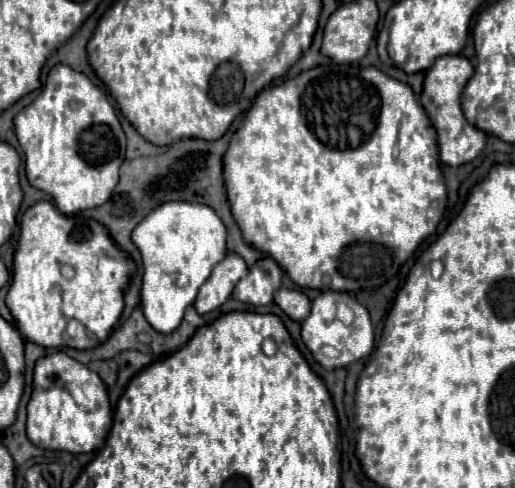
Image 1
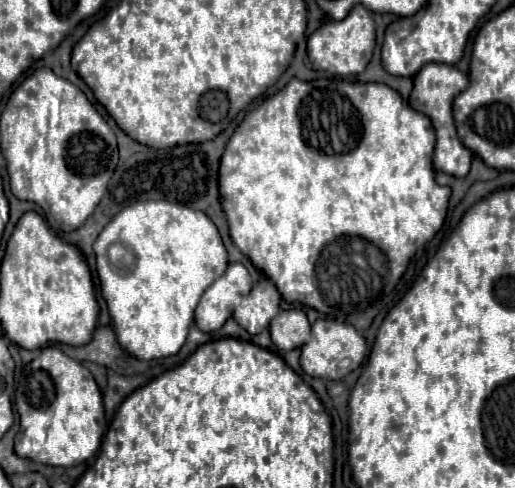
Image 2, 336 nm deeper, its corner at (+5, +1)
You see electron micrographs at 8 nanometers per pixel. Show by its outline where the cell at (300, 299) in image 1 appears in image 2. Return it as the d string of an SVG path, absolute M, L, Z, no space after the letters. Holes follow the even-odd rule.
M282 310L270 322L270 336L276 348L288 352L310 340L310 322L302 310Z

